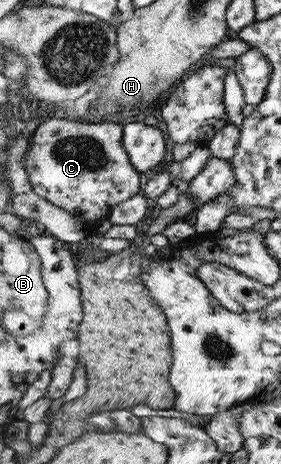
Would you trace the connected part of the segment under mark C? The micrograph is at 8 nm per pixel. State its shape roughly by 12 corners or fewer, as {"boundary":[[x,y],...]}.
{"boundary":[[46,119],[35,192],[90,235],[146,177],[125,126]]}

